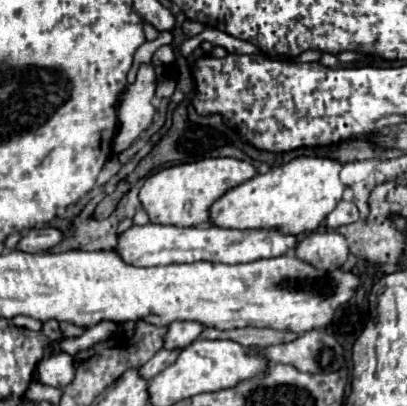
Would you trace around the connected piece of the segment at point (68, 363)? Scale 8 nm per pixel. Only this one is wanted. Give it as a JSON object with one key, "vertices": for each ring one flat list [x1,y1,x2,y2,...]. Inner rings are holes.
{"vertices":[[66,353,52,355,38,365,38,371,40,371,40,383,52,385,52,387,66,387,76,373,74,357]]}

